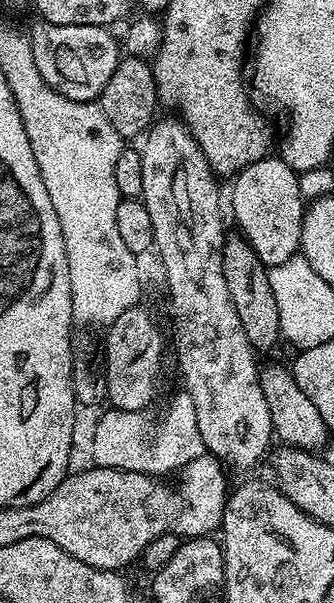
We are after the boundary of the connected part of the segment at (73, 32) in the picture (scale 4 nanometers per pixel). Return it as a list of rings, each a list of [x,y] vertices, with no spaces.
[[[41,19],[35,22],[30,30],[31,48],[43,80],[71,100],[97,100],[122,58],[119,40],[115,39],[108,27],[54,25]]]

